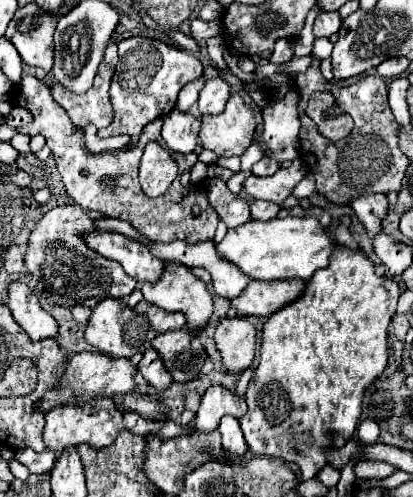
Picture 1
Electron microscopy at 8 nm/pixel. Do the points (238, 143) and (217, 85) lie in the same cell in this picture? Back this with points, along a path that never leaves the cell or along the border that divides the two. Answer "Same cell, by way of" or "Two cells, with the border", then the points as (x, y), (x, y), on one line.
Two cells, with the border (202, 116), (217, 115), (223, 112), (225, 106), (227, 105), (227, 102), (229, 101), (231, 92)

